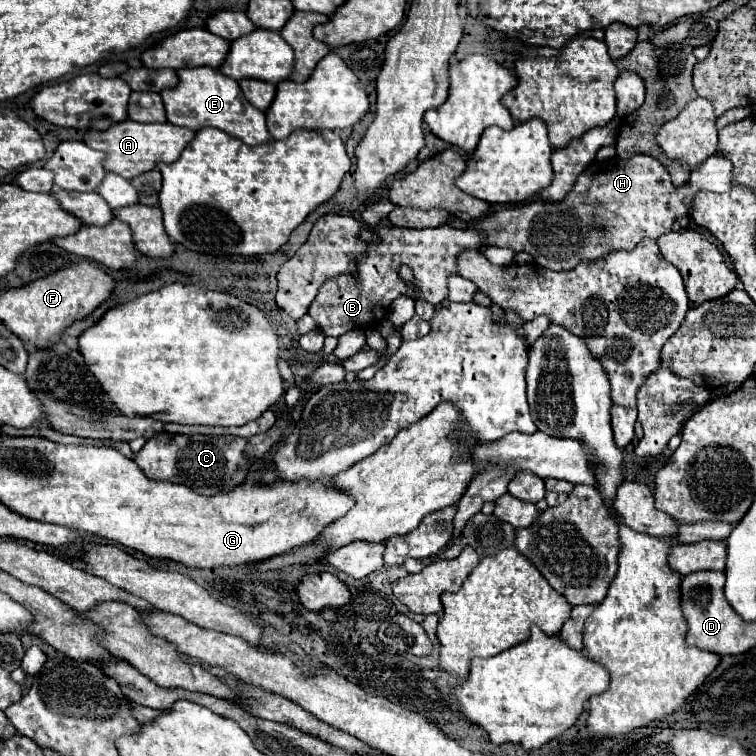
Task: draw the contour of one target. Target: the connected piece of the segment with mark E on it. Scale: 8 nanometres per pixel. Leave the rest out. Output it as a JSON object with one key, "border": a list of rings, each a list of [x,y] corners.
{"border":[[[208,66],[200,68],[184,68],[178,72],[178,86],[162,90],[162,100],[166,106],[168,122],[176,126],[184,126],[190,130],[202,130],[206,126],[220,128],[226,134],[240,138],[248,146],[266,144],[270,140],[268,128],[266,128],[266,116],[264,112],[256,110],[242,94],[236,80],[220,74],[218,70],[212,70]]]}

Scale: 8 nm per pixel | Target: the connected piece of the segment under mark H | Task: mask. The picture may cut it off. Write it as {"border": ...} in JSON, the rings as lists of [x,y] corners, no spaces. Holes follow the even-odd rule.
{"border":[[[632,156],[628,160],[612,158],[606,162],[592,162],[576,180],[574,188],[566,194],[560,202],[530,202],[520,208],[500,208],[492,214],[488,214],[482,222],[478,222],[476,228],[486,232],[486,246],[506,246],[514,252],[528,252],[536,264],[550,268],[550,270],[572,270],[578,262],[584,258],[602,258],[610,250],[632,250],[642,238],[658,238],[662,234],[668,234],[674,218],[678,214],[688,212],[688,204],[692,202],[692,196],[698,190],[710,190],[710,192],[728,192],[732,186],[732,162],[722,156],[710,156],[704,164],[700,164],[690,180],[682,188],[674,188],[670,182],[670,174],[664,170],[664,166],[650,156]],[[596,218],[602,222],[604,232],[598,232]]]}

